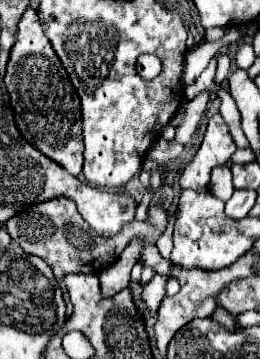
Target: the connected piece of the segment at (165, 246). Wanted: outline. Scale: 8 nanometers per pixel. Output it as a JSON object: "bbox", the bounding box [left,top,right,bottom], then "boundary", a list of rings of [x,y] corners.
{"bbox":[156,212,176,258],"boundary":[[[176,212],[168,218],[168,226],[166,226],[166,230],[162,232],[162,236],[156,242],[158,252],[160,252],[162,258],[168,258],[170,252],[172,252],[172,228],[174,228],[174,222],[176,222]]]}

